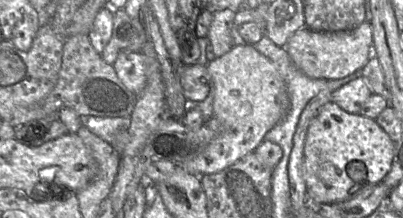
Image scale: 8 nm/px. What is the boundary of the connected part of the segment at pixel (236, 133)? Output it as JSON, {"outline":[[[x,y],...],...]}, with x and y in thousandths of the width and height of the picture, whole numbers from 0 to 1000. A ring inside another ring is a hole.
{"outline":[[[630,202],[581,206],[558,252],[519,289],[516,344],[531,422],[529,537],[546,560],[551,610],[511,665],[494,706],[449,757],[462,789],[484,807],[551,784],[628,697],[655,647],[665,601],[690,569],[720,505],[720,454],[702,353],[680,289],[638,234]]]}

